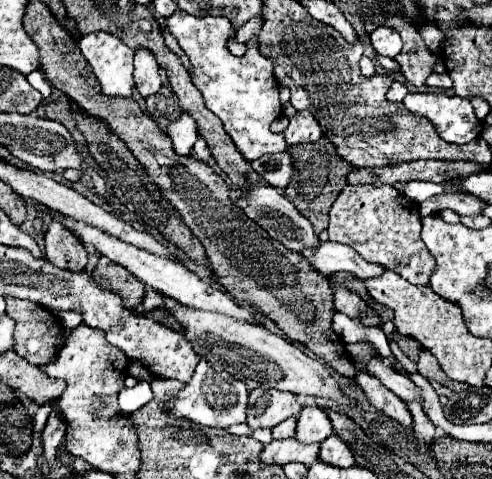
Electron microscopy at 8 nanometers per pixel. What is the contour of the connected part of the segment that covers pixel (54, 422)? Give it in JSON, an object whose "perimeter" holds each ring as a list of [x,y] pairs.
{"perimeter":[[[50,413],[46,429],[42,433],[42,441],[44,441],[44,456],[47,461],[50,457],[56,459],[56,445],[60,445],[60,441],[66,435],[66,423],[60,417],[60,413]]]}

